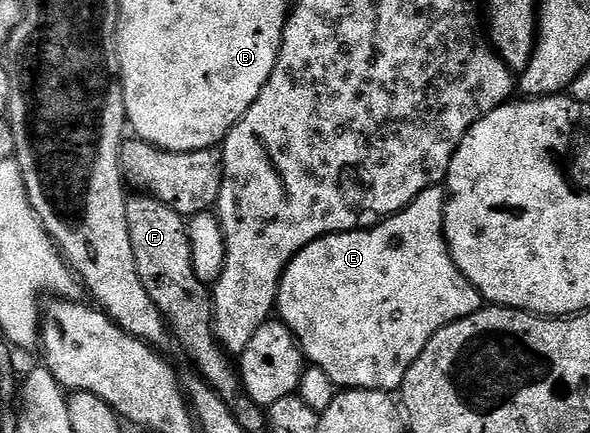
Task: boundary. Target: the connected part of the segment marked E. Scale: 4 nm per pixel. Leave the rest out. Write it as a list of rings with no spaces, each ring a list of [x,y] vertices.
[[[444,185],[427,188],[406,210],[400,210],[384,222],[349,230],[346,234],[329,234],[307,244],[307,248],[300,250],[285,270],[277,293],[276,313],[297,337],[306,359],[323,368],[337,387],[400,391],[407,368],[419,360],[431,336],[435,336],[439,328],[482,309],[481,293],[467,276],[463,276],[445,239],[446,197]]]

